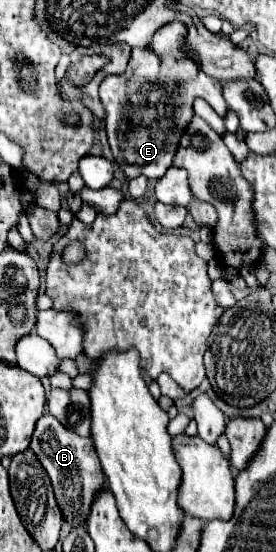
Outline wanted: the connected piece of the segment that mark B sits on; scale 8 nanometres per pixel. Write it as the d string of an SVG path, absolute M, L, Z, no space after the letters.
M44 413L36 423L30 449L36 453L36 457L40 459L40 463L50 475L50 481L52 481L58 505L64 513L64 519L70 521L72 525L84 523L90 513L90 503L94 499L94 493L106 485L92 439L74 435L74 431L68 431L56 417Z

